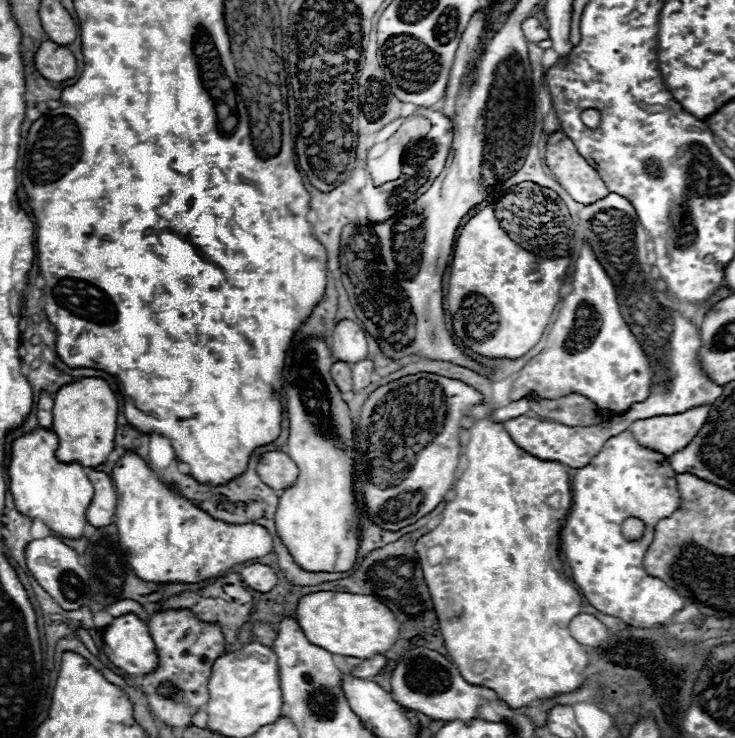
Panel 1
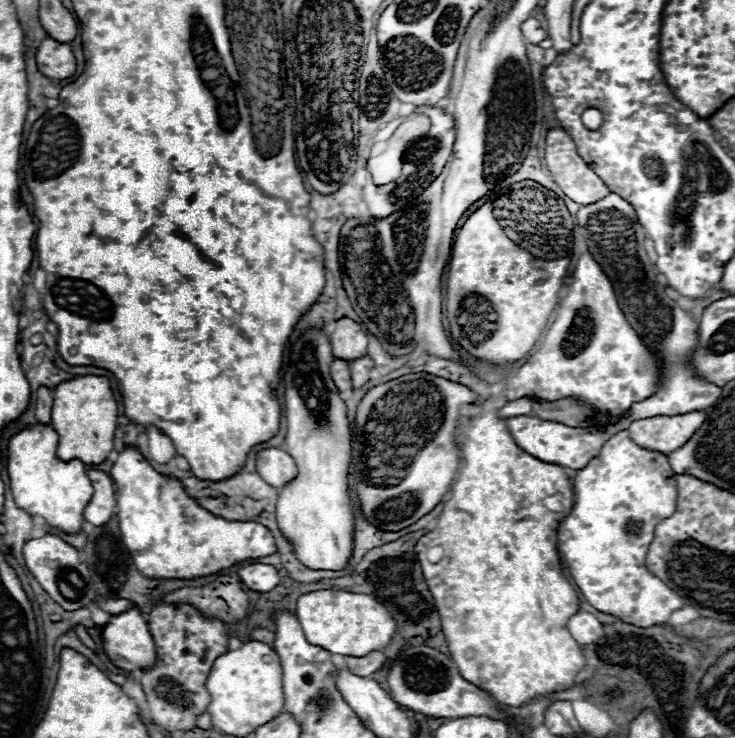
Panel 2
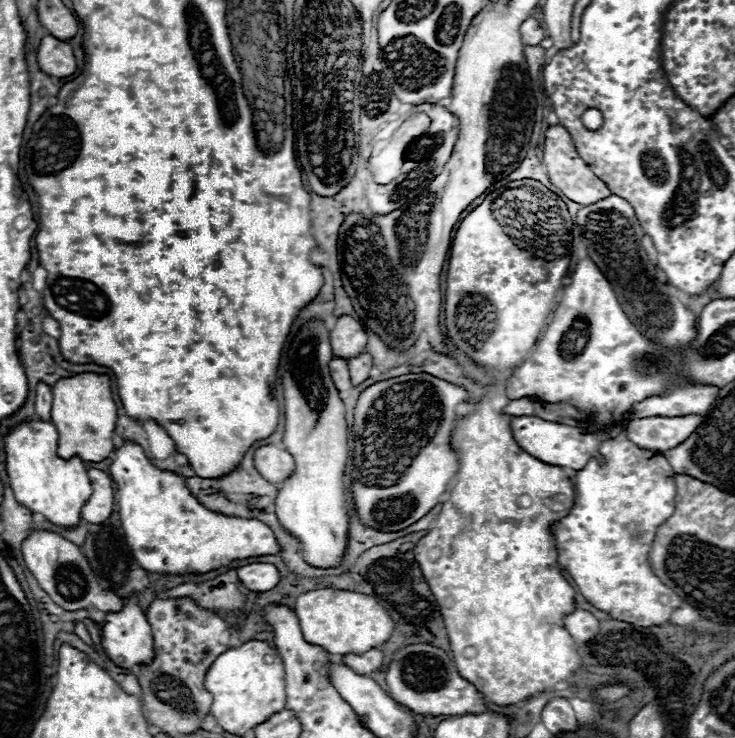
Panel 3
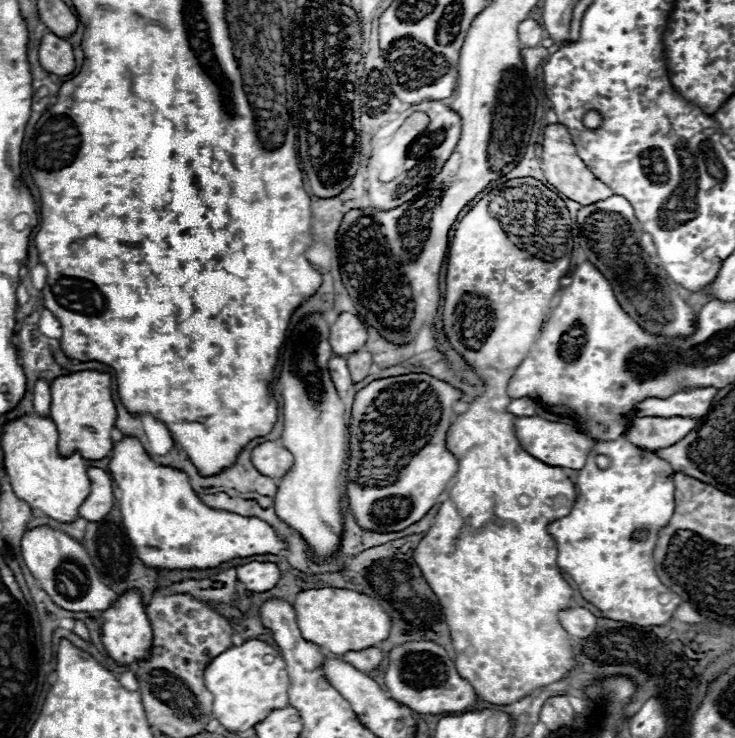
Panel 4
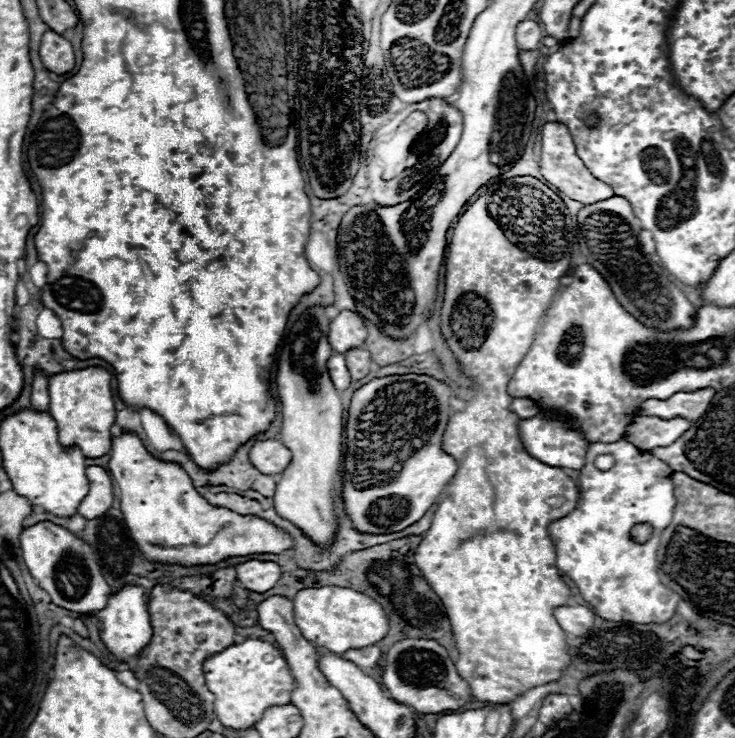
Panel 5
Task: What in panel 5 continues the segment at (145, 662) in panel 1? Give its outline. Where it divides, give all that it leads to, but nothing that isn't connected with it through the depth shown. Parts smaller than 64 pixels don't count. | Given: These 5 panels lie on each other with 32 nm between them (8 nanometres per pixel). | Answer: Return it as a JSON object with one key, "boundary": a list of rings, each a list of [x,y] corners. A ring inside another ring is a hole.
{"boundary":[[[122,588],[122,592],[116,592],[114,596],[110,596],[108,606],[100,610],[96,616],[100,620],[102,642],[116,656],[116,660],[128,662],[130,658],[138,656],[150,644],[152,626],[150,626],[144,588]]]}

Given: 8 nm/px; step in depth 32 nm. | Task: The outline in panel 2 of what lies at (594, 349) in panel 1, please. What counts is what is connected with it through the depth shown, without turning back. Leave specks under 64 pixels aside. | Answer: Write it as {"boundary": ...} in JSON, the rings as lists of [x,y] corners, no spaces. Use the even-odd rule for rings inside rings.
{"boundary":[[[586,250],[576,262],[570,292],[560,302],[556,320],[552,322],[544,338],[544,346],[532,358],[528,358],[528,362],[510,378],[508,400],[518,400],[524,396],[538,396],[542,400],[560,400],[562,396],[578,396],[594,408],[600,420],[598,424],[604,424],[610,422],[610,418],[614,416],[622,416],[634,402],[642,402],[648,396],[652,396],[656,386],[658,386],[658,362],[654,362],[654,356],[648,352],[644,342],[638,338],[638,334],[630,328],[630,324],[622,316],[610,278],[602,272],[600,264]]]}

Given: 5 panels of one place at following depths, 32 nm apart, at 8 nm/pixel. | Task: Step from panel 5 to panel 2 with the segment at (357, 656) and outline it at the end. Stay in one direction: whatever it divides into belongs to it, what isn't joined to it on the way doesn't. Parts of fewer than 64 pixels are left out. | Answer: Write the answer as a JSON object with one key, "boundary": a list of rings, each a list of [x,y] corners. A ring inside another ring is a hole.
{"boundary":[[[372,652],[370,656],[364,658],[354,658],[354,656],[346,656],[346,664],[348,670],[356,676],[372,676],[374,672],[378,672],[386,662],[386,656],[382,652]]]}

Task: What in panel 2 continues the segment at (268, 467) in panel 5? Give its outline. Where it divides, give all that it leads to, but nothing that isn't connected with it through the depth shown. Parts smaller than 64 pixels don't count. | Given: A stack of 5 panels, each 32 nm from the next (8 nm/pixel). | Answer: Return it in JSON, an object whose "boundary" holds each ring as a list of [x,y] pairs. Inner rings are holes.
{"boundary":[[[280,448],[260,450],[258,458],[256,458],[256,468],[258,468],[258,474],[262,476],[262,480],[268,482],[270,486],[274,486],[276,490],[284,488],[298,474],[292,456]]]}

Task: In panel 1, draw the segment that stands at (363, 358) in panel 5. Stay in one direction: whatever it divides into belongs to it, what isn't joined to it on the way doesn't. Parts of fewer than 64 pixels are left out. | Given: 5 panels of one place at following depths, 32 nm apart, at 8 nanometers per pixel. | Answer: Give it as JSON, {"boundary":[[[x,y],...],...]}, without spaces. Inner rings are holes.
{"boundary":[[[366,358],[358,364],[352,364],[352,380],[354,380],[354,392],[360,392],[364,390],[368,384],[370,384],[370,378],[372,378],[372,370],[374,370],[374,364]]]}

